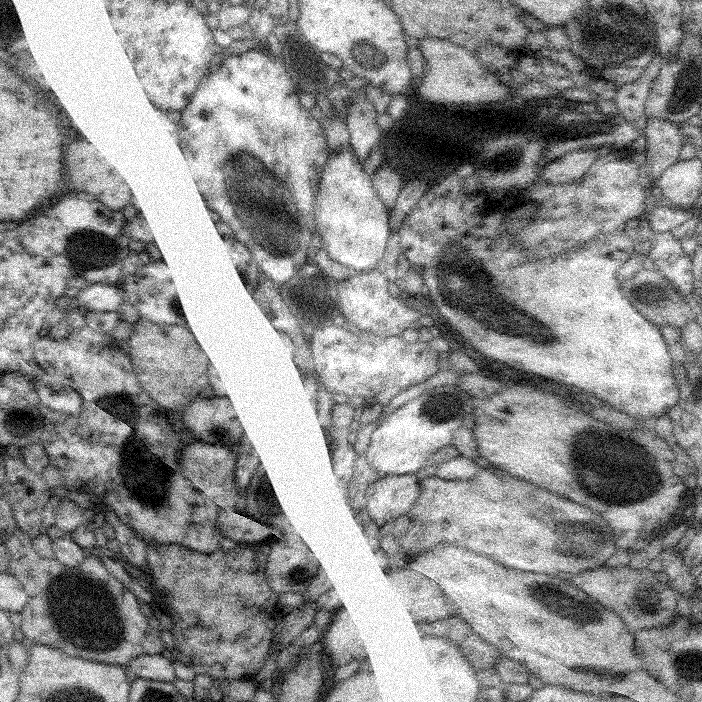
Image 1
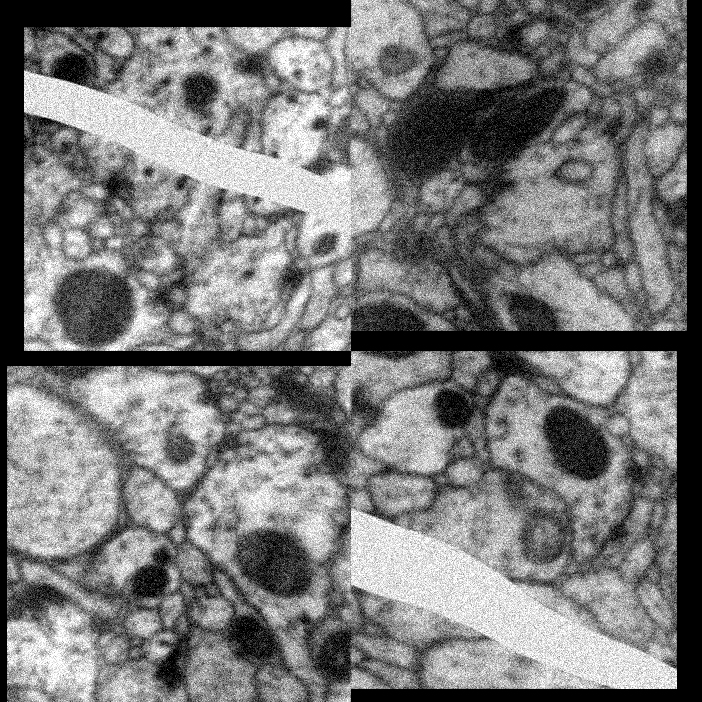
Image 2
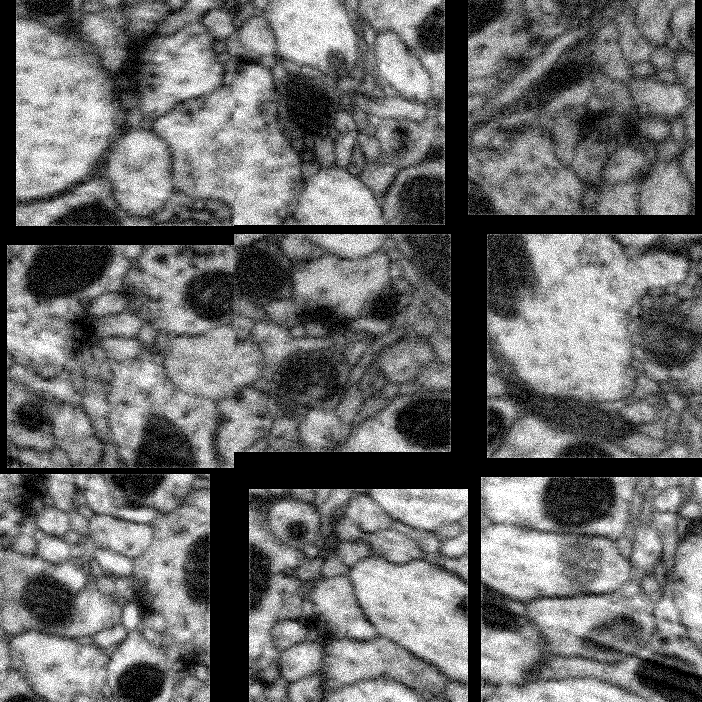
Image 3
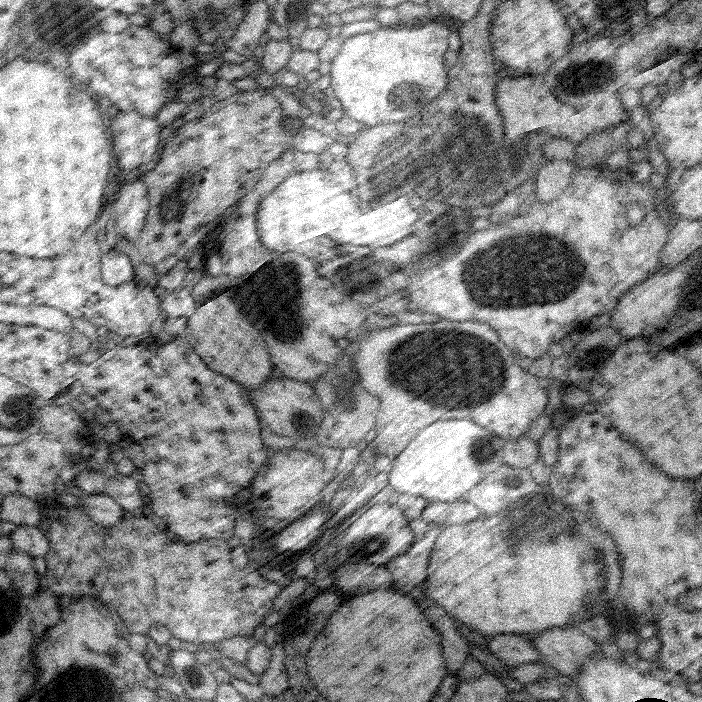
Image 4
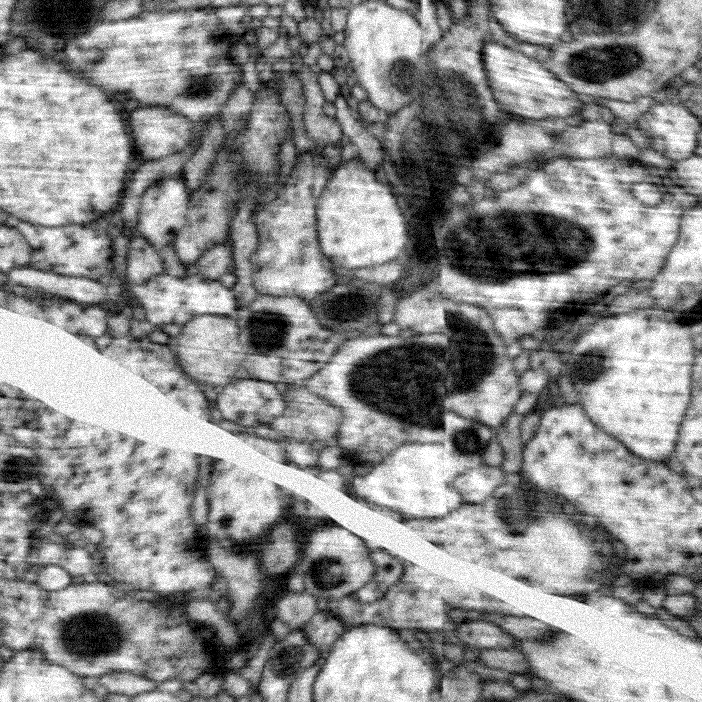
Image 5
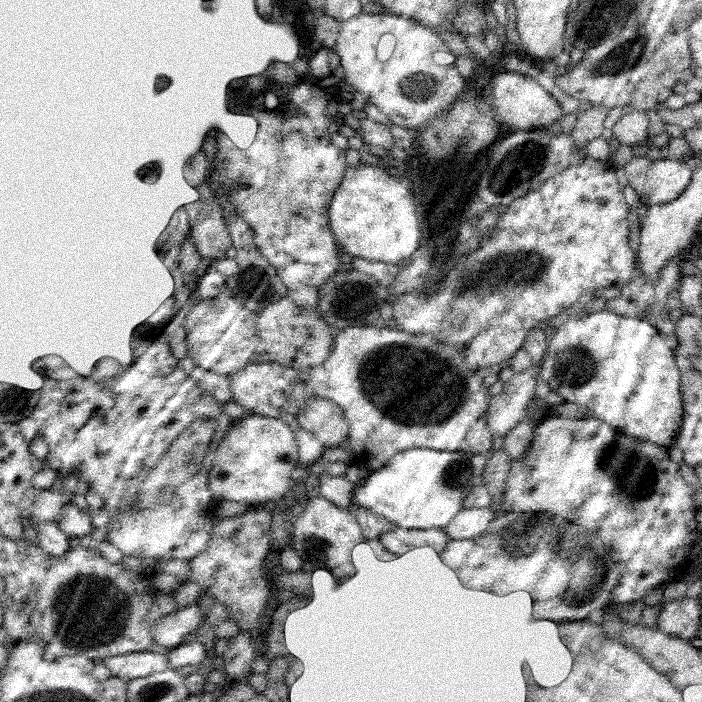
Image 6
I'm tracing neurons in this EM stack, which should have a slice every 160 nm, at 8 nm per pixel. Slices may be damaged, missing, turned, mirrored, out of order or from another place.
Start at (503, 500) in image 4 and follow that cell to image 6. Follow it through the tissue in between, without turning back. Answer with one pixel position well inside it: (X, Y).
(468, 524)

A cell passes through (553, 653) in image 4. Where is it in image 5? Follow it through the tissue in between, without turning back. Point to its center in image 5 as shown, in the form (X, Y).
(518, 627)

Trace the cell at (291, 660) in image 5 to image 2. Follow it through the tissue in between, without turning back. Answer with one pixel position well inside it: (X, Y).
(323, 293)

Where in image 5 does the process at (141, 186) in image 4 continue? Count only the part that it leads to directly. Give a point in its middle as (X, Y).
(163, 212)

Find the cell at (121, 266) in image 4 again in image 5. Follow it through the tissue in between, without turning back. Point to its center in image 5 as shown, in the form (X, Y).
(144, 262)

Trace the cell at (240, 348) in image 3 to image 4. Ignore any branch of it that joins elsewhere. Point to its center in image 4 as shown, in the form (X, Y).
(290, 408)

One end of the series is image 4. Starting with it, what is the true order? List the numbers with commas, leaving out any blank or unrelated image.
4, 5, 6, 2, 1, 3

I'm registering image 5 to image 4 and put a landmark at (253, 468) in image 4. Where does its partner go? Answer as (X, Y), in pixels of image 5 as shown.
(200, 486)

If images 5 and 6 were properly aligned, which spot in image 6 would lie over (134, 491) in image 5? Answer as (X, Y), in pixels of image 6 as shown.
(137, 436)

